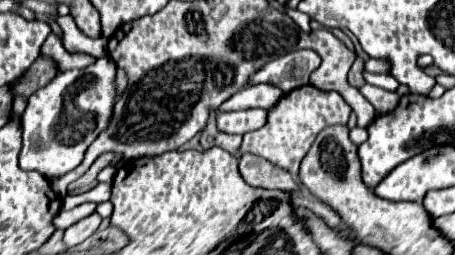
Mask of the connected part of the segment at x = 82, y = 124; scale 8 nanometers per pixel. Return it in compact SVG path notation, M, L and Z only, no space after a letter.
M109 56L81 70L57 74L47 86L37 90L27 100L21 116L23 150L19 164L23 170L37 170L49 180L61 178L75 170L89 144L103 132L115 104L115 62Z

